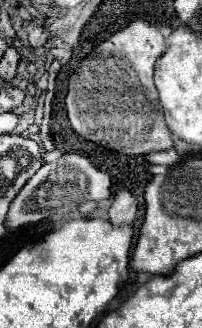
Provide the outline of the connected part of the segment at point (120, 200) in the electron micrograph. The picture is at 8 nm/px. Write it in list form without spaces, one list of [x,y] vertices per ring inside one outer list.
[[[120,190],[110,206],[110,222],[114,226],[120,224],[132,224],[136,220],[136,212],[138,212],[138,202],[136,198],[128,192],[128,190]]]

